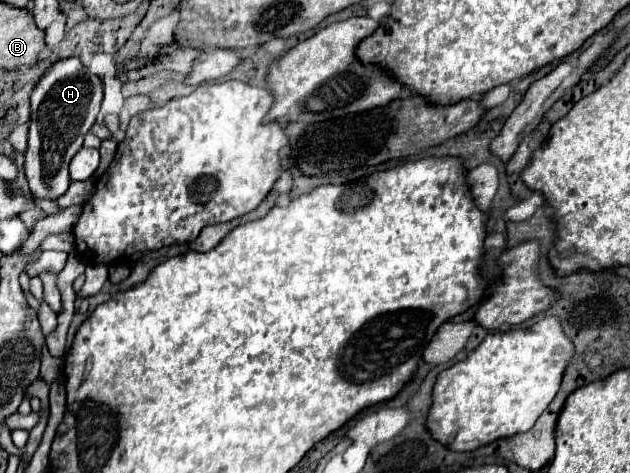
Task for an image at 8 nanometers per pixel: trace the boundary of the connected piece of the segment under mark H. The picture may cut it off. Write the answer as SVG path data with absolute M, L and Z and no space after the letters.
M77 58L61 60L45 72L31 94L29 148L25 152L25 174L35 198L57 200L71 184L69 162L83 146L83 136L95 124L103 98L103 82Z

